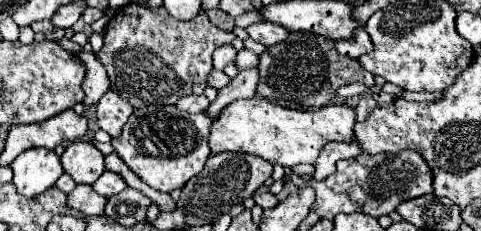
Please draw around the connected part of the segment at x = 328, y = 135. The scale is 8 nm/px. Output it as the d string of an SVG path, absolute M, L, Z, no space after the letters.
M260 96L250 100L236 100L222 110L218 120L212 124L210 150L218 152L250 152L268 160L270 164L296 166L314 164L320 150L328 142L352 142L356 124L356 110L346 104L328 104L314 112L290 110Z

